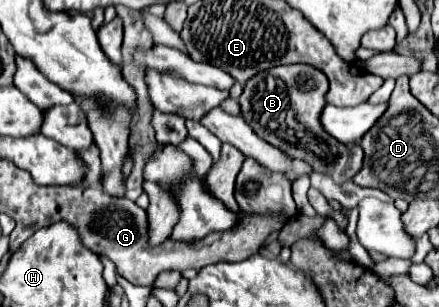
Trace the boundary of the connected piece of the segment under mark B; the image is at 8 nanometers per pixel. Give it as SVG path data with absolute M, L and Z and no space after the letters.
M311 64L273 66L269 70L255 74L245 84L243 94L239 96L239 106L241 116L259 138L281 148L293 158L309 162L313 170L325 172L333 176L335 182L341 184L351 180L361 170L363 150L361 146L351 146L347 150L345 144L337 142L323 130L319 114L325 108L327 88L329 88L327 76L321 70L313 68Z

